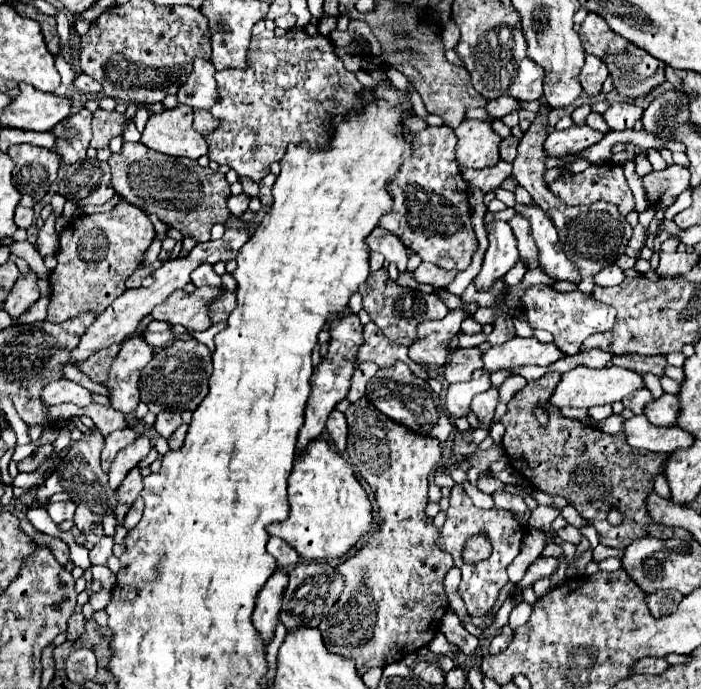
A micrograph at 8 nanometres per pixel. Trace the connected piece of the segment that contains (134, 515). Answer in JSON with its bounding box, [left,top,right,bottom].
[124,497,144,531]

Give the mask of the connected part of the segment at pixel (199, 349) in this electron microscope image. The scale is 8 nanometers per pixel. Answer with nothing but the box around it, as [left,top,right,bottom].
[140,341,212,413]

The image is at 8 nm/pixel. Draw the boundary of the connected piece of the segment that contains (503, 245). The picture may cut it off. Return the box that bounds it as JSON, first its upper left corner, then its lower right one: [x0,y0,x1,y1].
[474,221,520,291]

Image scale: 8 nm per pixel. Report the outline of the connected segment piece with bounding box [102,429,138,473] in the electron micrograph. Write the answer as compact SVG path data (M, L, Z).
M134 429L114 431L114 433L110 433L110 435L106 437L106 443L104 443L104 449L102 449L102 467L106 469L106 473L108 473L114 457L116 457L116 453L118 453L122 447L126 447L128 443L132 443L136 437L138 437L138 433L136 433Z

